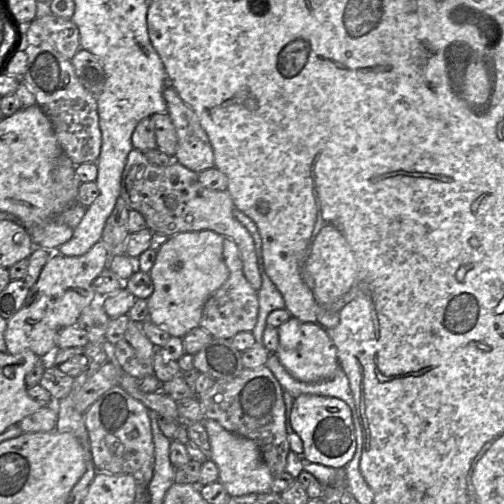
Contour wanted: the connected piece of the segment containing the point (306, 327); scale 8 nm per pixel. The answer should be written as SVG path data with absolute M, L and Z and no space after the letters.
M290 317L278 328L279 346L276 355L280 363L295 379L305 383L316 383L334 377L339 369L336 348L319 326Z

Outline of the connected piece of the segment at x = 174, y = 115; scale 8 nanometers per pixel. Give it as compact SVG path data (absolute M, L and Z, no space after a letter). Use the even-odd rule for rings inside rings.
M168 81L163 97L178 139L174 160L196 173L215 167L213 147L200 120Z

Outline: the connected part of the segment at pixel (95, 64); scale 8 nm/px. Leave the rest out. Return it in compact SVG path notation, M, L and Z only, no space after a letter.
M80 48L70 61L80 83L97 100L105 83L105 73L100 60Z

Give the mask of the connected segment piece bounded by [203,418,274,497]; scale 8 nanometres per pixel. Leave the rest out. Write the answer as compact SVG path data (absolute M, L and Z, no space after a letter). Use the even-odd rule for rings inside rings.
M206 418L204 427L210 442L210 457L219 469L219 482L231 497L252 493L269 493L273 475L263 460L257 444L245 437L229 432L217 421Z

